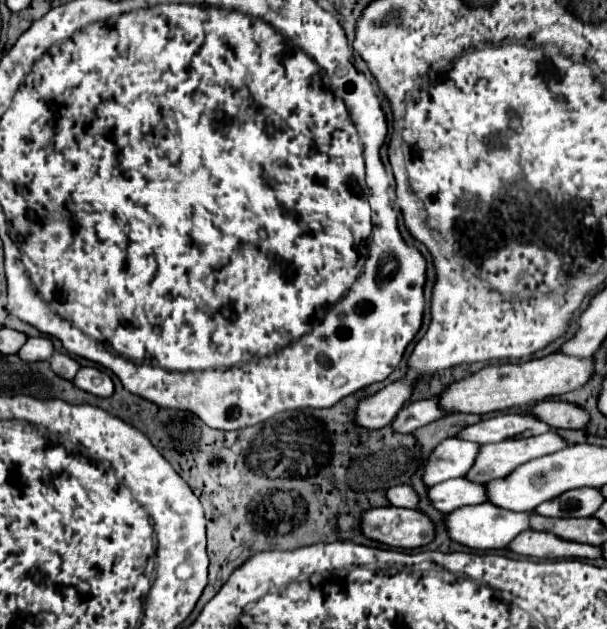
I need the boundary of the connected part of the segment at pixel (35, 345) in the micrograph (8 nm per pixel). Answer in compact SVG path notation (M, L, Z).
M46 336L28 338L28 342L20 348L20 358L26 362L38 362L38 360L50 360L54 356L54 344Z

